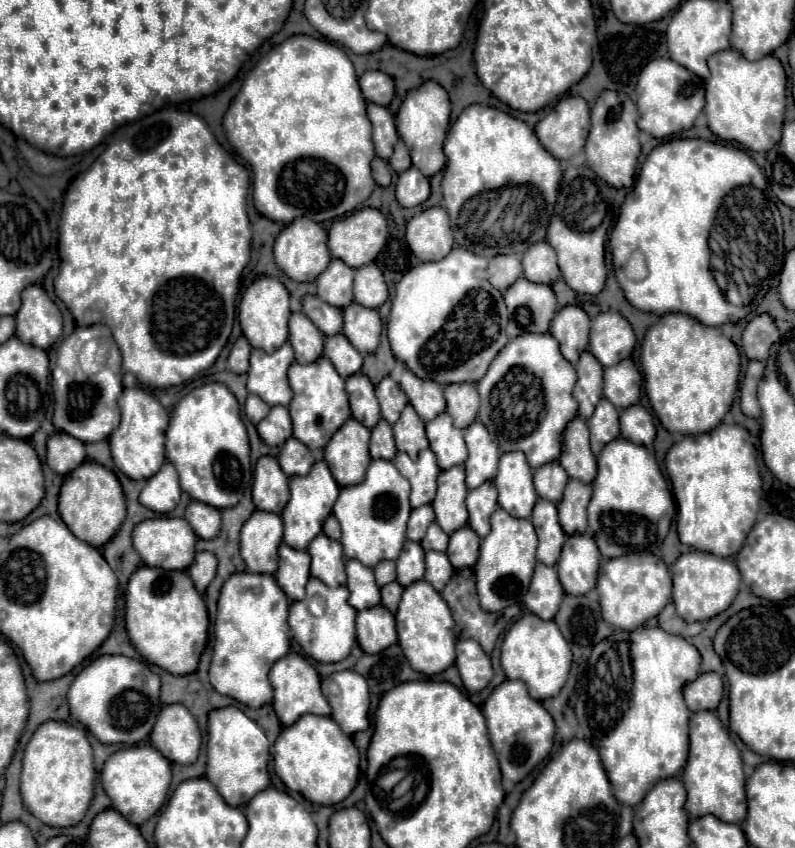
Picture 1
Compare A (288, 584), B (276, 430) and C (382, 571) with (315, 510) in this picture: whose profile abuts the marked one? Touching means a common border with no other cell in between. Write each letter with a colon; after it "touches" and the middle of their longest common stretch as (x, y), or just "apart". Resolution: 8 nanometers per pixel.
A: touches (291, 546)
B: apart
C: apart

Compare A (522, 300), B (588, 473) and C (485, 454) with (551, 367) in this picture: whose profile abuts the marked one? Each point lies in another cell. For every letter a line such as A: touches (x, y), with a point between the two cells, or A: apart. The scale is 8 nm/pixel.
A: touches (533, 332)
B: touches (561, 435)
C: touches (490, 435)

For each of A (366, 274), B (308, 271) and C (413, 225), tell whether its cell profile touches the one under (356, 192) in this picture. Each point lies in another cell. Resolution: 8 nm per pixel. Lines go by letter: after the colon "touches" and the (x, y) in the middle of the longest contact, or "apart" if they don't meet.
A: apart
B: touches (307, 218)
C: apart

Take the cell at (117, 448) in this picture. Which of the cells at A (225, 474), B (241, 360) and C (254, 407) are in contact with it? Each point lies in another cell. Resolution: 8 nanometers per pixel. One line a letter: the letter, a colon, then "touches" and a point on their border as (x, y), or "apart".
A: touches (164, 435)
B: apart
C: apart

